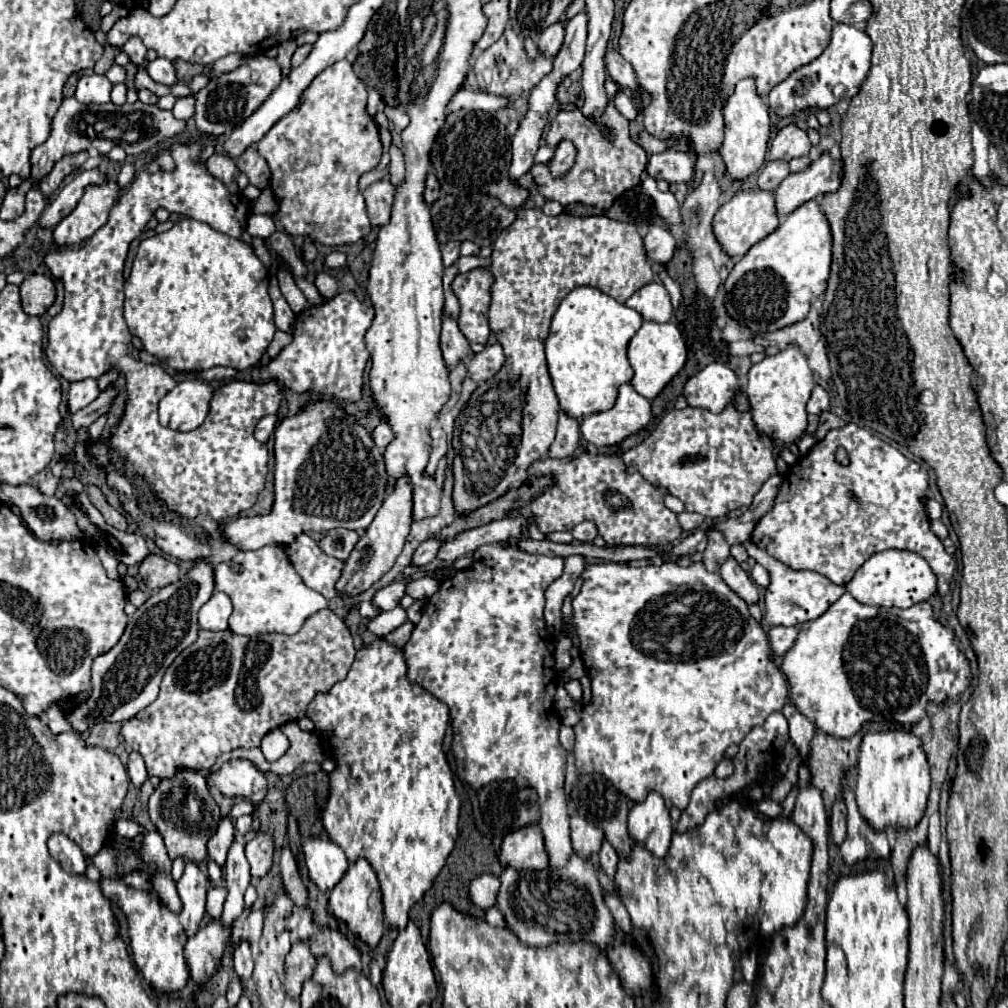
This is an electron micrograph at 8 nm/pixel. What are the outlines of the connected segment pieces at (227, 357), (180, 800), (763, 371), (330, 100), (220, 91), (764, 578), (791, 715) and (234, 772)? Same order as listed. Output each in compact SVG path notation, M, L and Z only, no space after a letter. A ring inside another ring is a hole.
M183 218L169 232L141 242L131 276L125 282L125 320L145 350L179 372L201 372L215 366L253 368L273 340L273 302L267 294L267 268L255 250L241 240L213 230L209 224Z
M177 770L173 778L163 778L149 798L149 816L165 840L169 858L185 858L191 862L201 862L205 858L207 836L211 830L215 832L221 820L219 808L207 790L205 776L195 770Z
M789 344L787 348L779 350L773 356L765 356L761 362L753 364L749 370L749 384L745 388L753 420L759 428L759 432L767 434L769 438L779 438L785 442L785 446L793 444L795 438L799 438L807 428L807 412L805 404L811 396L811 390L815 386L813 370L807 364L807 356L801 354L799 346Z
M347 60L335 62L325 68L311 86L301 96L301 102L281 118L257 144L259 154L267 160L271 168L271 190L279 204L275 218L283 224L285 232L291 236L307 236L313 242L325 246L343 246L353 244L365 238L371 230L365 200L359 190L359 178L373 170L381 160L381 142L375 120L365 110L367 88L355 76L351 64Z
M263 54L251 56L243 66L233 72L227 72L215 80L211 80L203 90L195 94L195 124L203 134L221 136L231 134L235 126L239 126L245 118L249 118L265 98L277 88L281 82L281 66L275 58L267 58Z
M755 564L755 566L753 566L751 578L753 578L753 582L759 584L759 586L769 586L769 572L767 572L761 564Z
M785 706L781 710L789 722L789 736L793 744L799 748L801 758L807 758L809 754L809 742L813 736L813 726L807 722L807 718L795 708L795 706Z
M229 760L211 776L213 784L229 798L247 798L253 806L265 800L267 776L249 760Z

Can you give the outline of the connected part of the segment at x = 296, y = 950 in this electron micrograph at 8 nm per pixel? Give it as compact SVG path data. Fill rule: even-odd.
M295 942L285 960L285 990L289 996L297 998L301 994L303 982L313 974L315 956L307 942Z

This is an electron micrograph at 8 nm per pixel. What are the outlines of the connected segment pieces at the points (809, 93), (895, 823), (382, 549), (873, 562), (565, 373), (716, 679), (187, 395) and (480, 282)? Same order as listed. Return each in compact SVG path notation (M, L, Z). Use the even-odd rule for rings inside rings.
M835 24L833 26L833 38L829 42L829 46L823 50L823 54L819 58L815 58L813 62L809 62L807 66L795 70L787 80L783 80L781 84L777 84L769 94L767 94L767 104L769 108L779 114L779 116L791 116L797 110L803 108L829 108L837 102L833 88L837 84L847 86L847 92L853 96L857 94L861 82L865 80L867 72L869 72L869 58L871 58L871 40L869 36L849 24Z
M889 728L889 730L881 730L881 732L869 732L863 736L859 762L857 762L857 790L855 790L855 794L857 794L859 812L873 828L877 828L877 830L885 830L887 826L913 828L925 812L929 786L931 786L931 772L929 772L927 754L923 750L923 742L919 736L907 732L905 728Z
M397 478L397 486L393 486L393 490L389 490L389 494L387 494L383 506L379 508L377 516L373 518L369 530L365 530L363 538L357 542L357 546L353 548L351 556L345 562L341 580L337 582L337 590L345 598L351 598L351 596L367 590L395 564L395 558L399 556L399 552L405 544L405 538L409 534L411 522L413 522L413 484L409 482L409 478Z
M883 550L873 554L853 576L847 584L847 592L859 600L861 604L869 606L883 606L883 608L909 608L917 602L927 600L935 594L937 578L931 572L929 564L915 552L909 550Z
M579 286L561 300L545 340L545 352L553 388L563 412L581 418L613 408L619 386L633 378L627 346L643 322L645 320L637 310L593 286Z
M671 560L663 562L661 566L639 566L639 568L633 568L629 564L615 564L615 562L587 564L581 578L583 578L581 592L573 598L573 618L575 618L579 640L581 640L581 658L587 668L587 674L591 676L593 696L591 696L591 702L587 706L583 706L583 710L579 712L581 722L575 726L577 770L581 774L599 772L609 782L613 782L613 786L617 786L625 796L629 796L633 802L643 802L649 792L657 790L665 798L667 808L685 810L693 788L703 778L709 778L713 774L713 770L715 770L717 762L721 762L727 746L739 744L745 738L745 734L749 734L749 730L753 730L755 726L761 726L771 712L781 710L783 704L787 702L789 686L787 686L787 680L781 674L781 670L771 660L771 646L769 646L767 634L761 628L761 624L749 614L747 602L743 598L739 598L723 582L723 578L717 572L705 570L705 566L701 562L691 564L689 568L683 568Z
M187 378L179 382L159 402L159 422L171 430L189 432L201 426L209 414L209 402L213 398L213 386L199 378Z
M477 268L465 274L457 274L453 280L453 292L459 298L459 330L469 342L485 344L489 338L487 310L489 310L489 290L493 278L487 270Z

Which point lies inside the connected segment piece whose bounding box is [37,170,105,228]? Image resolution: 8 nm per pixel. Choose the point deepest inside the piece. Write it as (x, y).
(68, 197)

